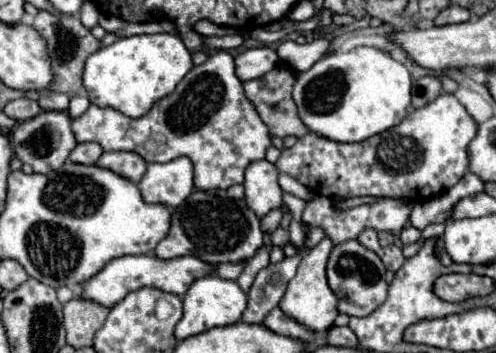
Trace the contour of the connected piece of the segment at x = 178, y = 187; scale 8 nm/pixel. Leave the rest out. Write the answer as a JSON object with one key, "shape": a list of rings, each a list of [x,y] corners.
{"shape":[[[178,157],[168,163],[150,163],[138,187],[146,203],[176,207],[194,189],[192,161],[188,157]]]}

